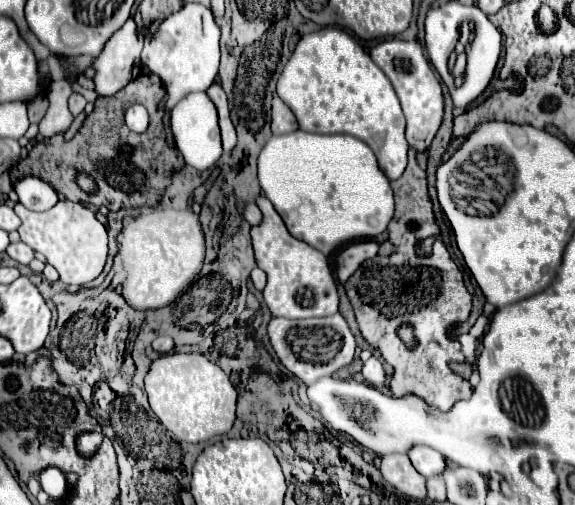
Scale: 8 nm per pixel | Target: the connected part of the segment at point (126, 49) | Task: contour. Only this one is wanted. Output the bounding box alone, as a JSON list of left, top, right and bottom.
[94,19,142,97]

